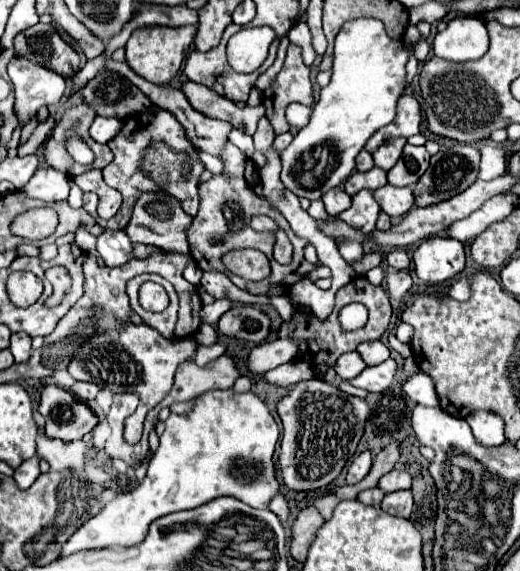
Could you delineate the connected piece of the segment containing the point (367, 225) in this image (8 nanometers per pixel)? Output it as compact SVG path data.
M360 190L356 196L352 196L352 206L338 214L340 220L344 220L348 226L360 230L362 234L372 234L376 230L376 220L380 214L380 206L374 200L370 190Z

